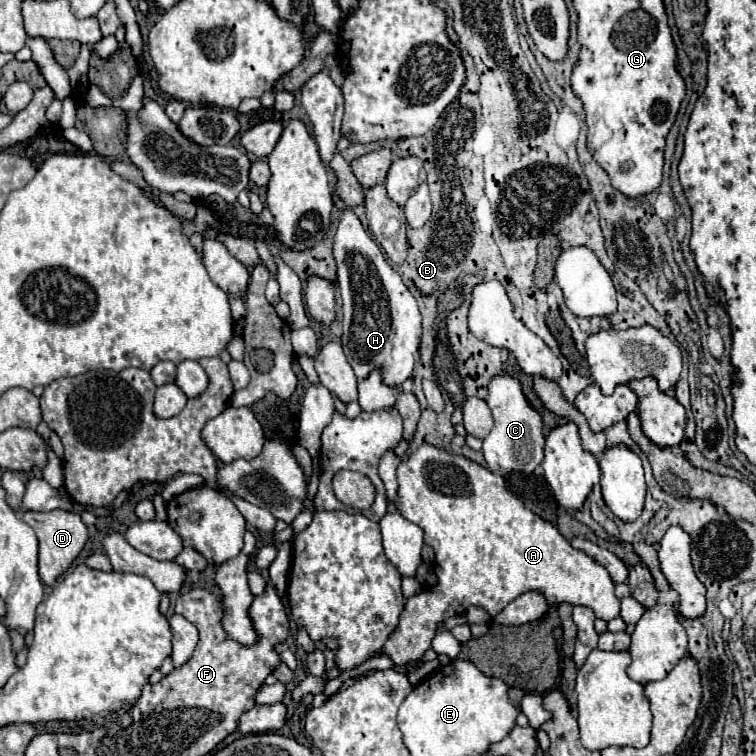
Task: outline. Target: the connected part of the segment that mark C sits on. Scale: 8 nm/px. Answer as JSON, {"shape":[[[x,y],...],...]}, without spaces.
{"shape":[[[505,372],[495,374],[489,382],[489,394],[485,402],[489,404],[495,418],[495,426],[491,434],[483,440],[483,456],[485,456],[487,468],[491,472],[515,470],[515,472],[531,474],[543,462],[545,434],[543,434],[541,414],[525,398],[521,382],[515,376],[509,376]]]}

